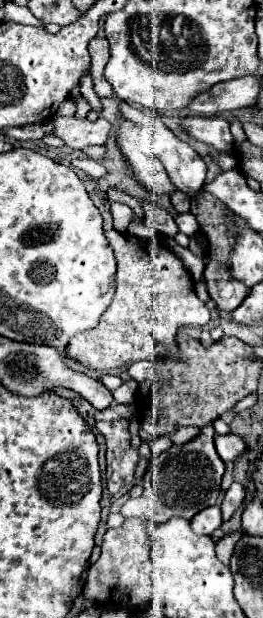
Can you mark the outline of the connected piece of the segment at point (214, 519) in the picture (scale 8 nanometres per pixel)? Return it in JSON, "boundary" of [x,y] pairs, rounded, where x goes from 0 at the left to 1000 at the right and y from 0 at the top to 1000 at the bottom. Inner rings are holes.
{"boundary":[[[802,819],[802,822],[779,822],[772,828],[741,832],[734,841],[726,841],[726,854],[734,861],[749,864],[802,864],[810,858],[825,858],[840,851],[840,825],[833,819]]]}

